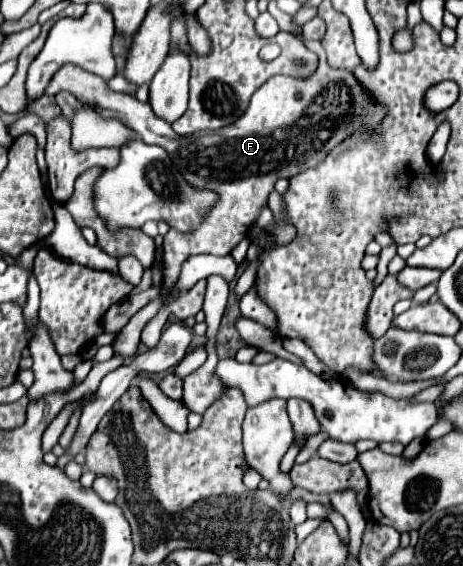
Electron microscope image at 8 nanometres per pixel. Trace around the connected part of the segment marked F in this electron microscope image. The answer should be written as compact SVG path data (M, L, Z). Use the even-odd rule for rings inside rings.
M307 41L307 49L317 53L321 59L315 75L309 79L293 79L285 75L271 77L259 91L255 91L247 113L243 113L239 121L197 137L177 135L167 121L153 113L149 103L141 103L133 95L111 91L103 77L91 75L75 65L65 65L47 87L47 95L71 91L85 105L95 105L95 109L105 117L119 117L127 127L139 133L145 143L163 147L191 185L219 193L219 205L207 213L203 225L199 225L195 233L175 233L175 229L169 229L163 237L163 289L167 295L173 291L187 257L199 253L223 257L239 245L261 209L267 205L267 197L275 189L277 179L289 179L319 165L331 147L353 135L379 133L387 109L375 103L351 71L331 69L325 59L325 49L319 43Z

